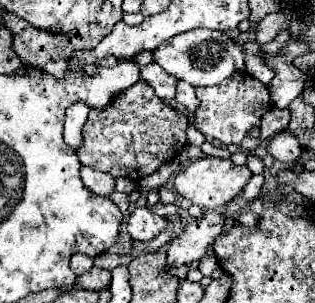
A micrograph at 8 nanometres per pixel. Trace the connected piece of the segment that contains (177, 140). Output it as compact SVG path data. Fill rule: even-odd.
M139 80L119 100L115 100L111 108L89 112L83 126L83 148L77 150L77 156L83 166L107 172L113 178L123 176L139 182L153 174L161 164L173 160L187 146L187 126L189 118L185 114L163 104L163 100L155 98L151 88Z

